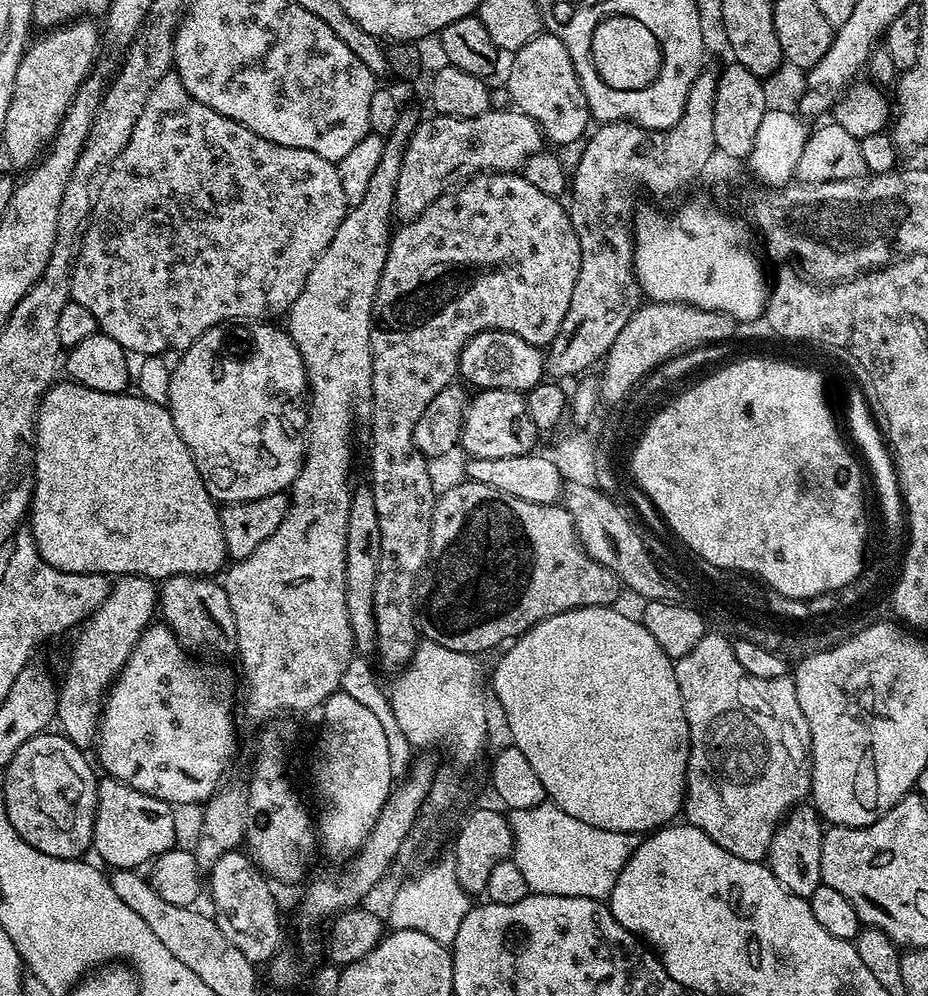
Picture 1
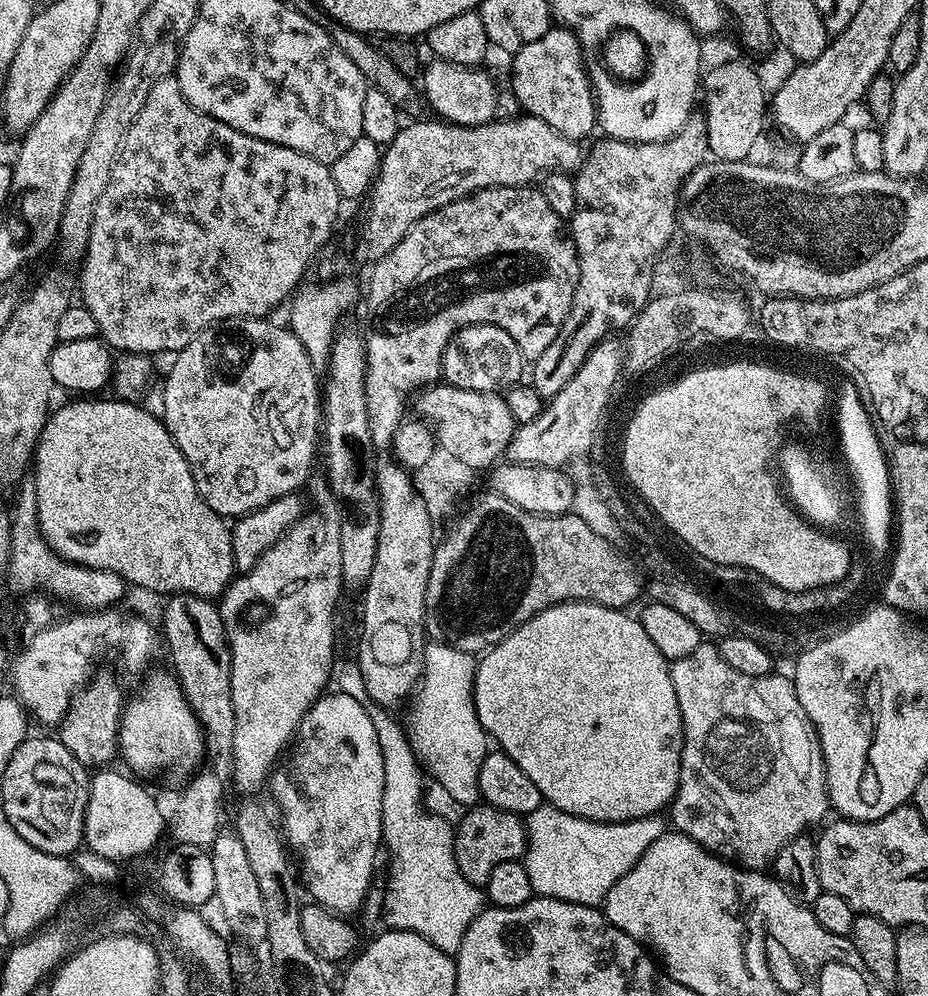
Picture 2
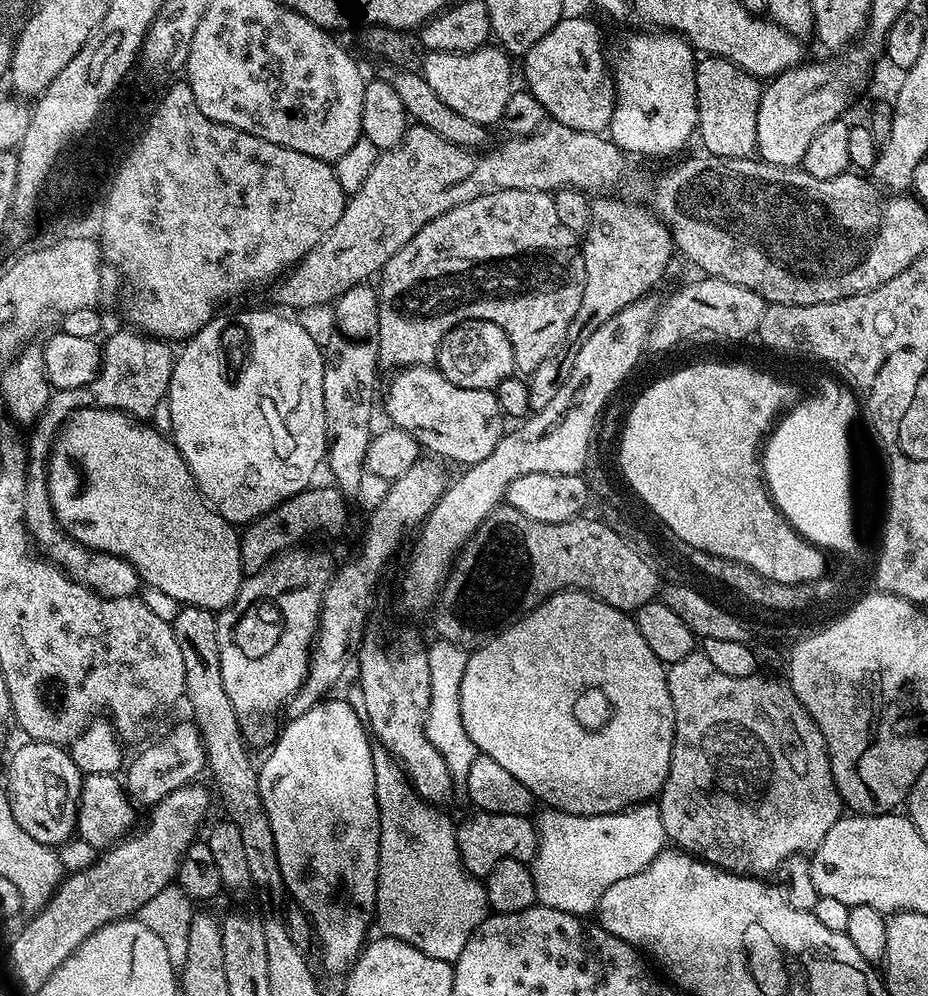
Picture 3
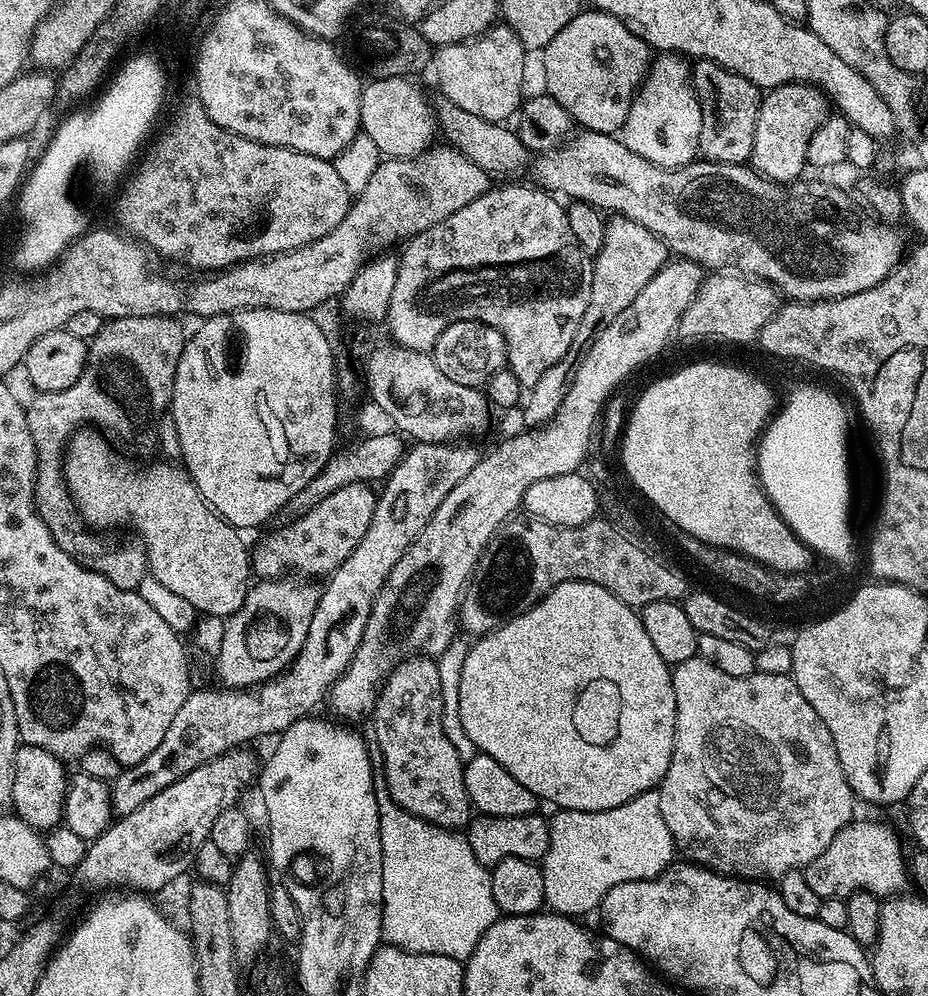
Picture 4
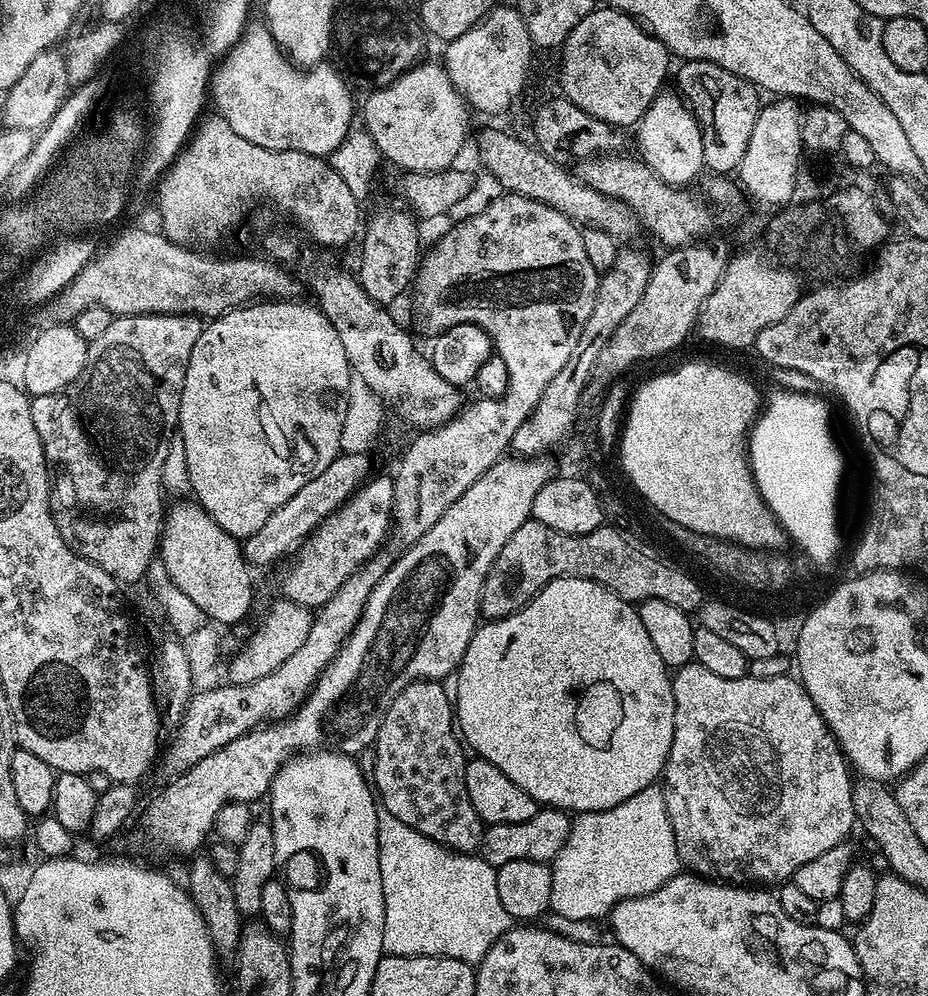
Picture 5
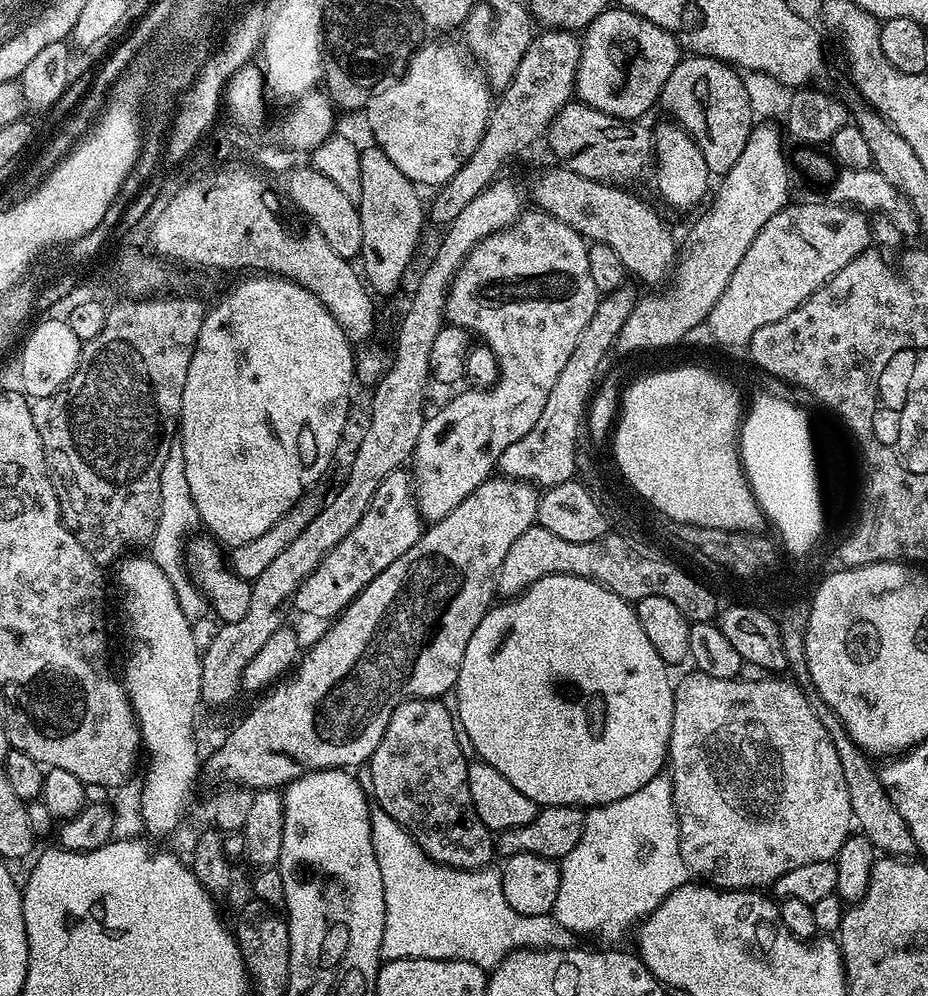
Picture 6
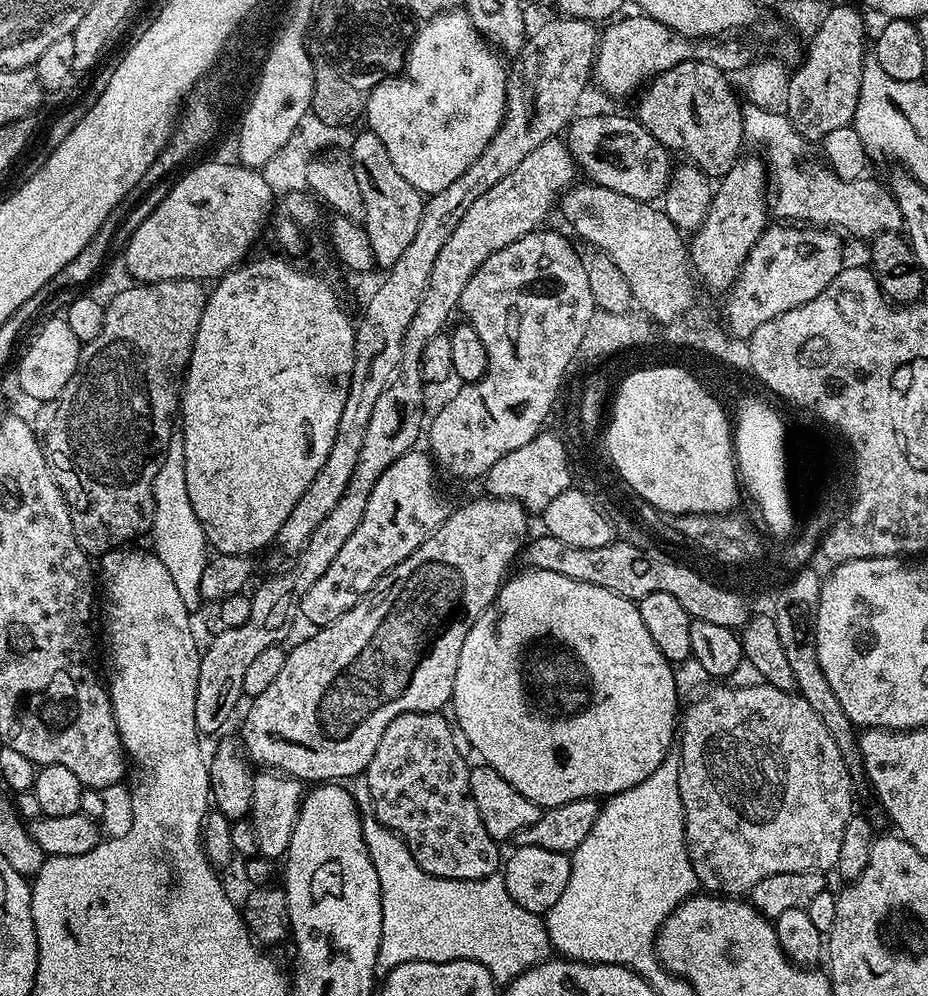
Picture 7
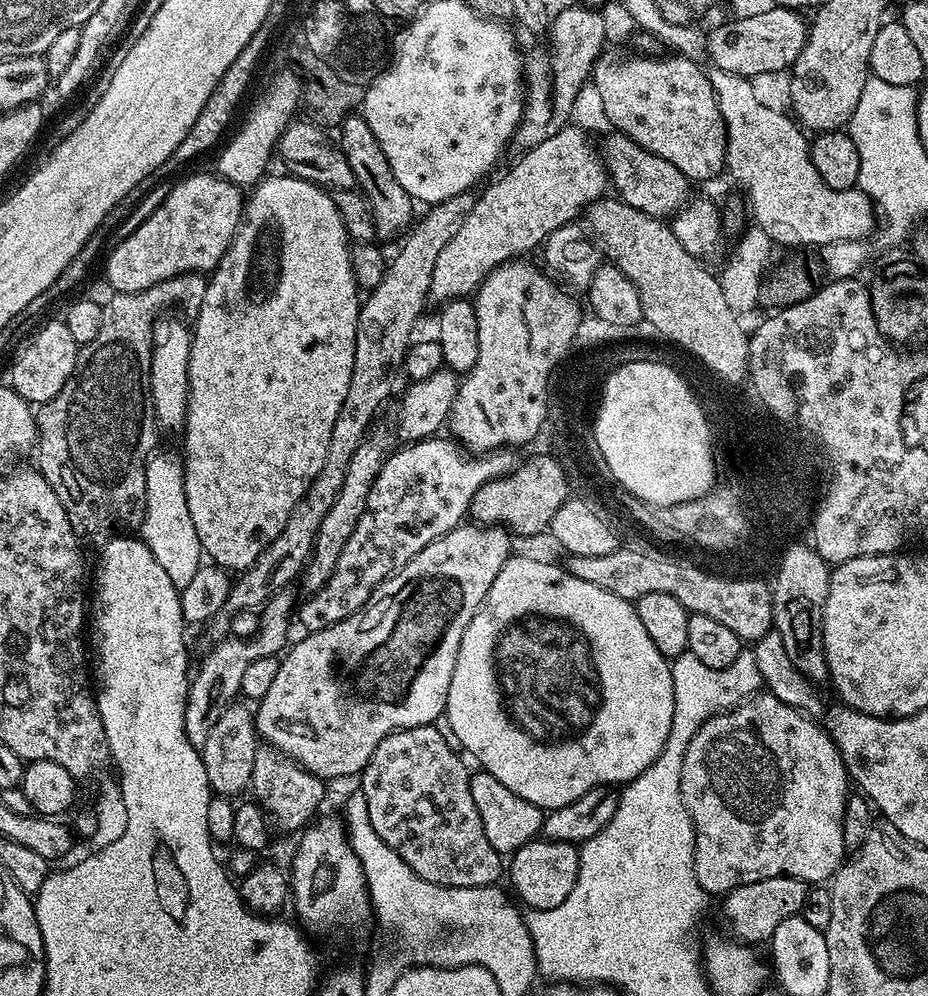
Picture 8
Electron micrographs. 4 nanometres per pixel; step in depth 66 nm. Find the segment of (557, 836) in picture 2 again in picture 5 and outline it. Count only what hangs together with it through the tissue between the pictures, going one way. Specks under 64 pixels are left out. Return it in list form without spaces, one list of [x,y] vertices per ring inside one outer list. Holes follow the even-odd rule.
[[[663,787],[638,790],[634,798],[601,812],[581,812],[573,819],[572,829],[558,854],[552,859],[551,911],[562,918],[599,921],[611,913],[618,902],[645,896],[658,890],[681,871],[680,855],[674,842],[674,830],[666,814]]]

